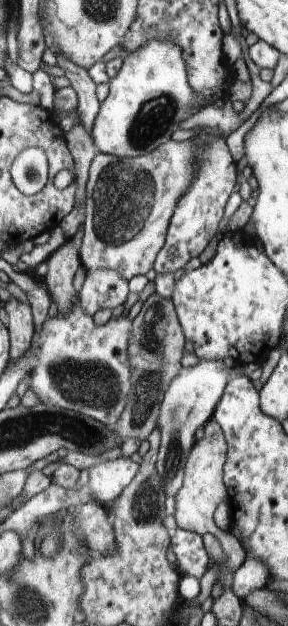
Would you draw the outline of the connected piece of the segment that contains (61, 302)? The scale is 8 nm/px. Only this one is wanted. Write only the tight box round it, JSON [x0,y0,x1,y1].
[42,226,84,313]

